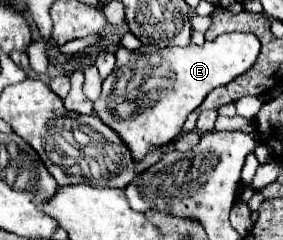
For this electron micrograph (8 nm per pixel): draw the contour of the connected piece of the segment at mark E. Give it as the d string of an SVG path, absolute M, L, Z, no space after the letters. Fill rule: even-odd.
M233 32L233 34L223 34L223 36L219 36L219 38L215 38L215 40L213 40L213 42L205 42L205 44L203 44L203 46L193 46L193 44L191 44L191 46L185 46L185 48L163 48L163 50L157 50L157 48L143 48L143 50L141 50L141 54L137 54L137 58L140 58L141 60L141 64L139 66L139 69L137 70L137 74L135 74L135 65L130 65L131 67L129 69L127 69L126 71L123 72L123 74L121 74L121 76L118 77L117 82L115 84L115 76L111 76L111 78L109 78L109 80L103 80L103 92L101 92L101 98L99 98L99 100L97 100L97 102L95 102L95 114L97 114L97 116L99 116L99 118L101 118L101 120L103 120L103 122L105 122L105 124L107 124L107 126L109 126L109 128L111 128L111 130L115 130L115 132L117 132L117 134L119 134L119 138L121 138L121 140L123 140L123 142L125 142L125 146L129 146L129 150L131 150L131 154L133 154L133 160L135 160L135 162L141 162L141 158L145 158L145 156L147 156L147 152L149 152L149 150L151 150L151 148L161 148L161 146L167 146L167 144L171 144L171 142L175 142L175 138L177 138L177 136L179 136L179 134L181 134L181 128L183 128L183 122L185 122L185 118L187 118L187 116L189 116L189 114L191 114L191 112L193 112L193 110L195 110L195 108L199 108L199 106L201 106L201 102L203 102L203 100L205 100L205 96L207 96L207 94L209 94L209 92L211 92L211 90L213 90L213 88L217 88L217 86L225 86L225 84L229 84L229 82L231 82L231 80L235 80L235 78L237 78L237 76L241 76L241 74L245 74L245 72L247 72L247 70L249 70L249 68L251 68L251 66L253 66L253 64L255 64L255 60L257 60L257 54L259 54L259 40L257 40L257 38L255 38L255 36L253 36L253 34L243 34L243 32ZM145 52L147 52L147 58L149 58L149 54L157 54L157 58L161 58L161 62L165 62L165 66L169 66L169 74L173 74L173 82L169 82L169 88L165 88L165 90L161 90L161 70L144 70L145 65L147 65L148 63L146 63L146 56L145 56ZM129 82L129 88L127 88L127 92L125 92L125 94L119 94L119 92L123 93L125 91L125 89L117 89L117 86L121 86L121 85L127 85L127 83Z

